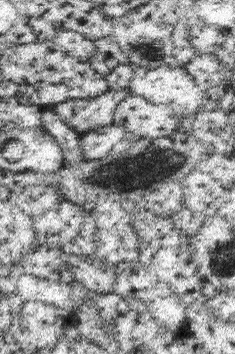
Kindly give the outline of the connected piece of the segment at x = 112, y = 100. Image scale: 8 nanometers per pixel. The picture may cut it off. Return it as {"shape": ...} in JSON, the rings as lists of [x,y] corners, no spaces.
{"shape":[[[128,87],[120,91],[110,90],[98,97],[83,97],[51,106],[65,125],[77,134],[115,123],[114,112],[120,102],[132,95]]]}

